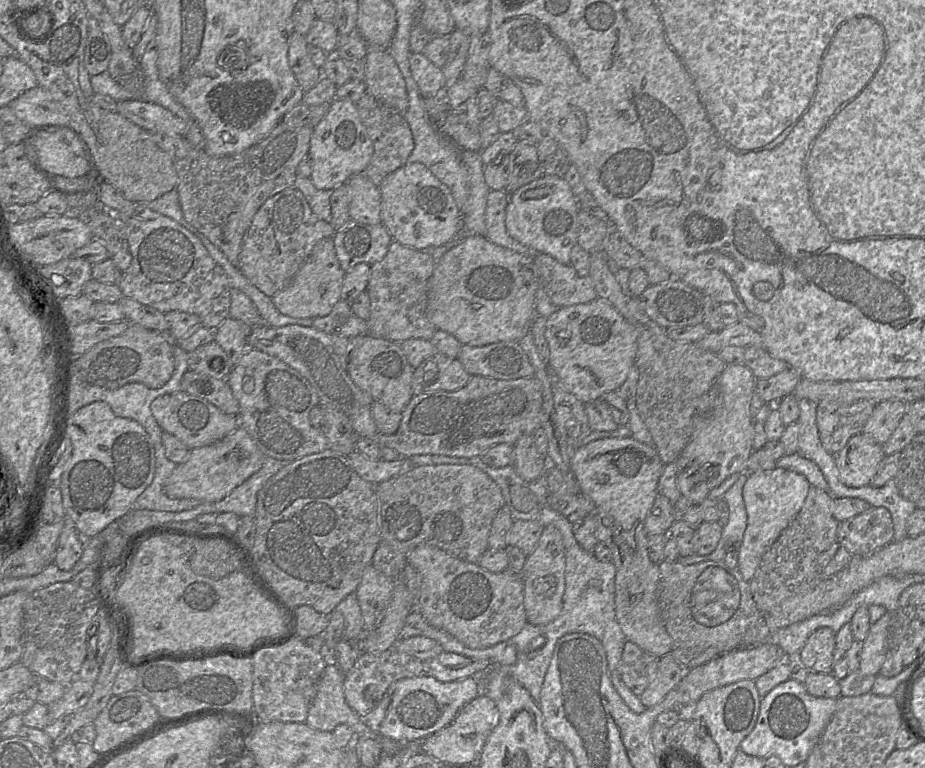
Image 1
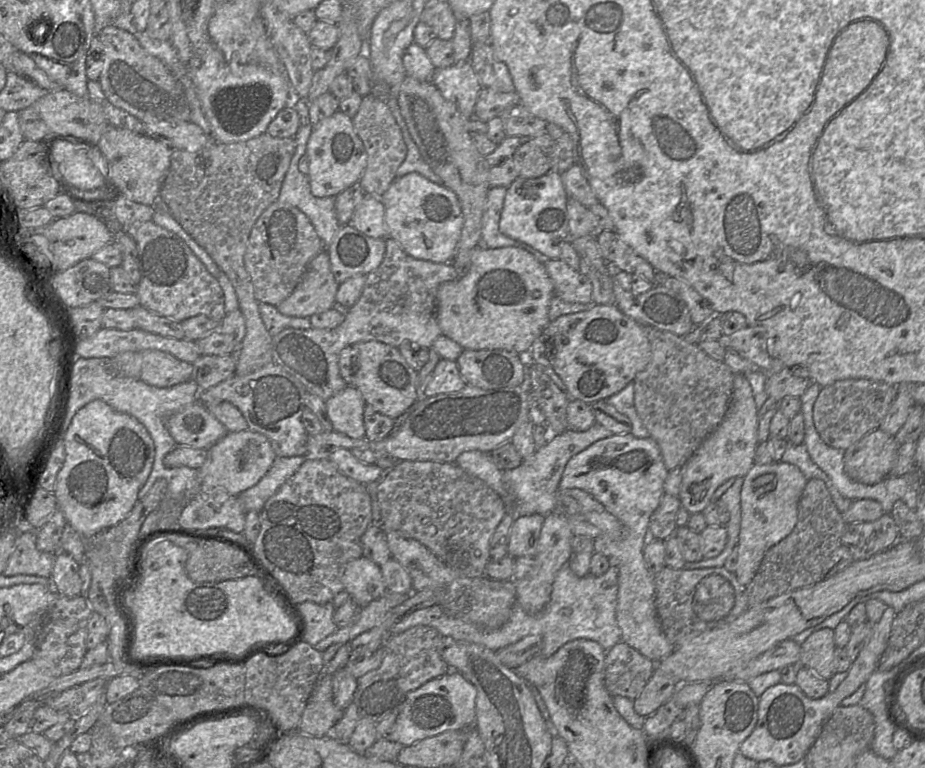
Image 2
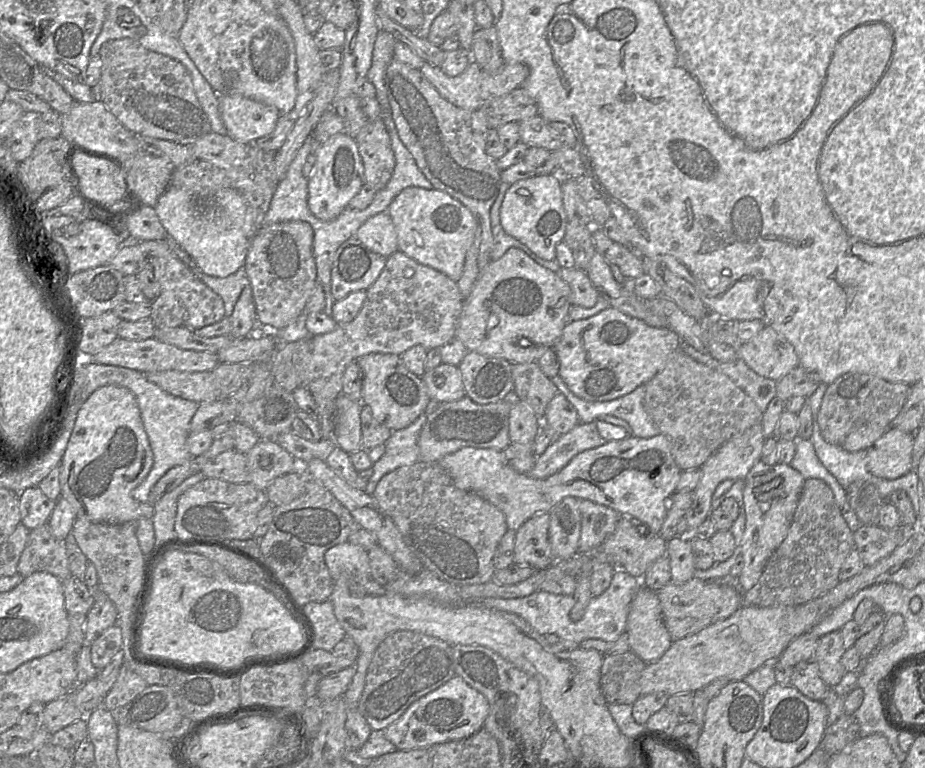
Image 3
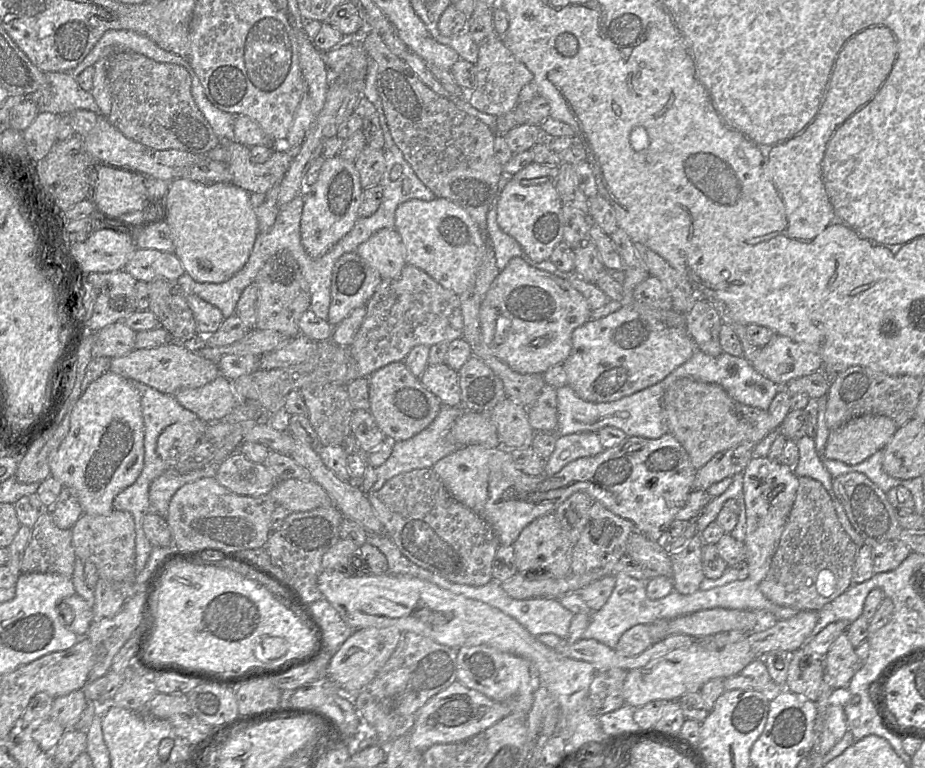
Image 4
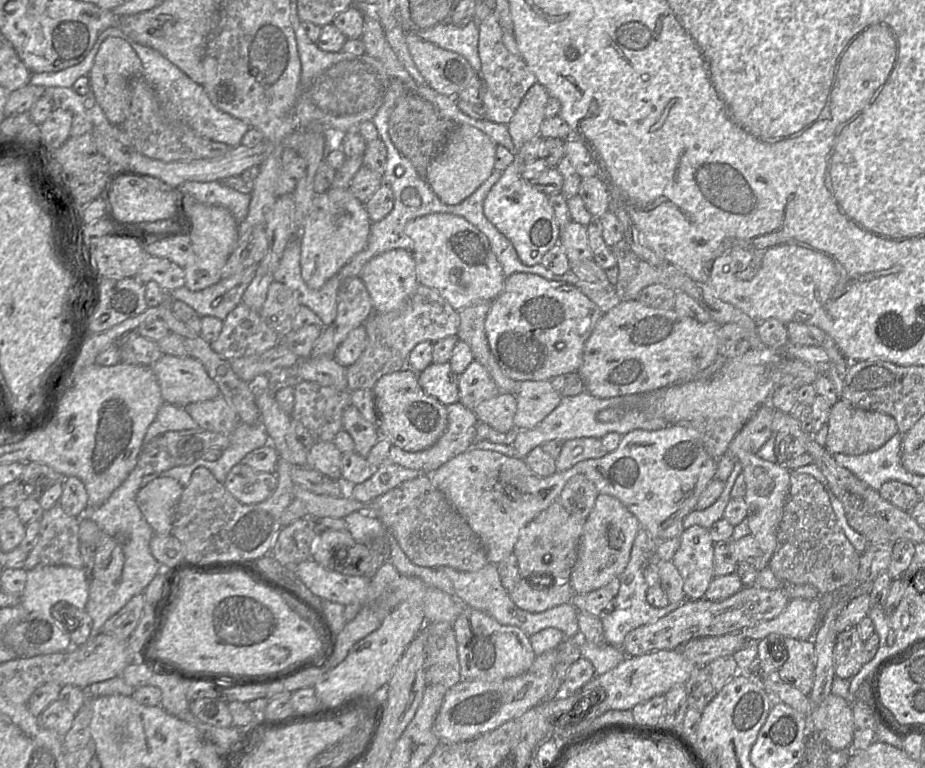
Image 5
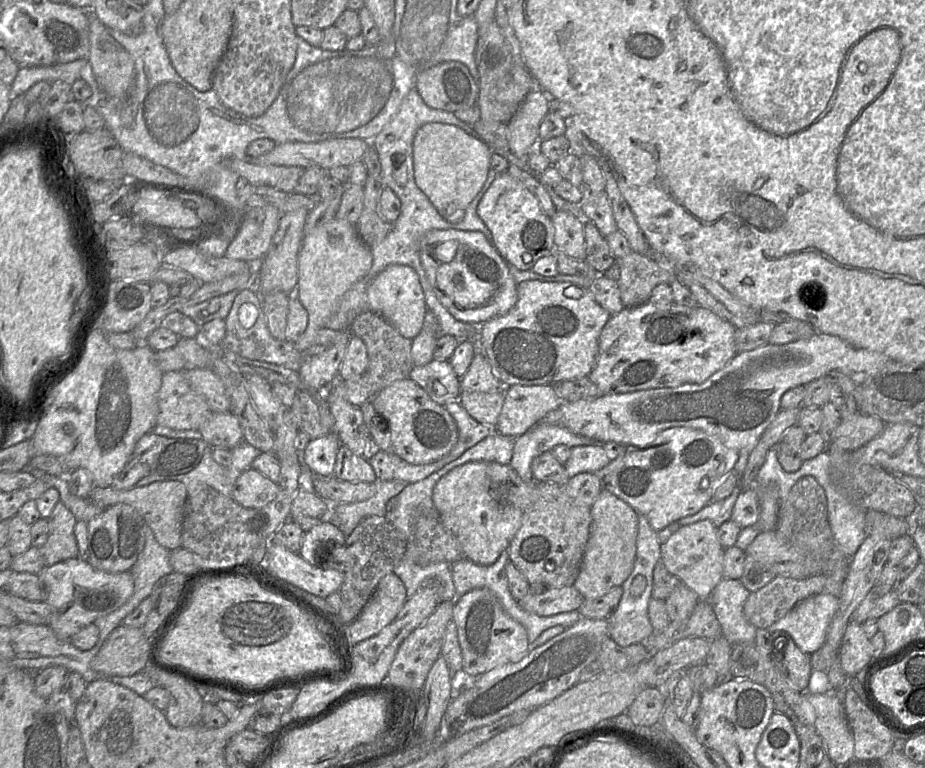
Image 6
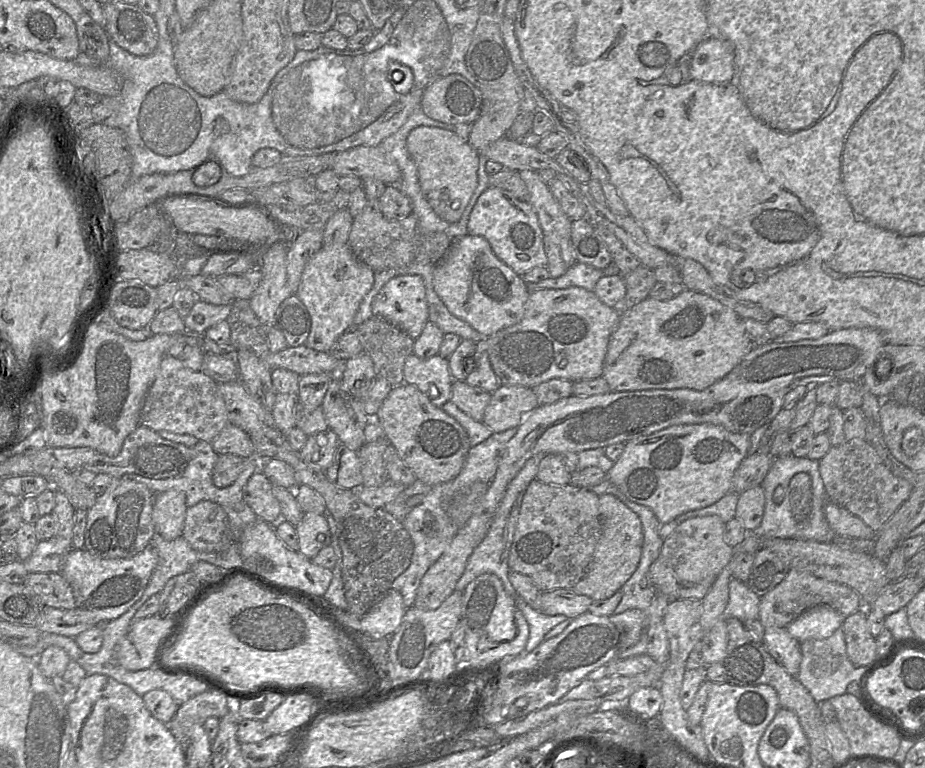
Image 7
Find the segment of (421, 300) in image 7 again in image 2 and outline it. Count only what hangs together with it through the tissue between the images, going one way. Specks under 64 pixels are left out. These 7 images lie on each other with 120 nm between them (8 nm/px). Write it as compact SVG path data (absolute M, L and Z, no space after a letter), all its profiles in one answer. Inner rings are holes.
M365 194L355 208L350 223L355 229L373 238L388 238L384 205L380 198Z

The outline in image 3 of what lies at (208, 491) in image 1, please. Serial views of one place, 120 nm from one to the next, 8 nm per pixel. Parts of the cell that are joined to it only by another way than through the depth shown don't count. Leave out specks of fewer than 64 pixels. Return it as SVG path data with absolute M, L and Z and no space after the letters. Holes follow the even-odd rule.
M259 439L245 456L249 483L257 489L265 490L275 478L291 472L306 473L303 460L296 460L274 439Z

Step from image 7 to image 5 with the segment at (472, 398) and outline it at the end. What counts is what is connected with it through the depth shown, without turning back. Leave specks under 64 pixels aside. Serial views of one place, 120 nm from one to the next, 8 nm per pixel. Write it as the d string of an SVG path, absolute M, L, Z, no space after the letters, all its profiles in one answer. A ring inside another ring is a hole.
M500 392L497 396L480 402L473 412L479 421L486 423L501 433L508 433L516 430L514 427L516 410L516 396Z

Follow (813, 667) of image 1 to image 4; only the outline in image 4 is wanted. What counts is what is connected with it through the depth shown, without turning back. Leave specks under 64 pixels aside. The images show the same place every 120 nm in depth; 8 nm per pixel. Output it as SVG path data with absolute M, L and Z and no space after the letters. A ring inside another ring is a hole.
M846 632L841 633L823 657L824 672L834 689L847 689L858 669L858 657L855 647L849 641Z

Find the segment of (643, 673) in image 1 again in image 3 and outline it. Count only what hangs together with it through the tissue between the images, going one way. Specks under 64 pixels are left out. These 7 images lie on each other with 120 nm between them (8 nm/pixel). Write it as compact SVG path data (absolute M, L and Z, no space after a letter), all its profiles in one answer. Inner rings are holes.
M634 652L604 655L600 688L608 704L632 705L640 696L640 679L646 663Z

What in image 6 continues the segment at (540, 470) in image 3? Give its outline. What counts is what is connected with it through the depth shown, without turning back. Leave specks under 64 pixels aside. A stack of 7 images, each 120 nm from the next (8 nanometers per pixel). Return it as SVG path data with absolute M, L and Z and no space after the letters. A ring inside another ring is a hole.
M603 444L578 445L571 448L571 455L564 464L569 478L581 473L595 473L610 463Z

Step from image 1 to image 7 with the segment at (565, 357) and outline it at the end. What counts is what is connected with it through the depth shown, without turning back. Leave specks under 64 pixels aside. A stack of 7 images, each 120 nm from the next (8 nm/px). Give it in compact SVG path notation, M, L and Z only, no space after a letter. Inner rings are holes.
M684 289L669 300L647 297L621 312L608 343L601 377L613 392L681 388L702 391L725 377L753 347L742 319L732 309L706 294Z

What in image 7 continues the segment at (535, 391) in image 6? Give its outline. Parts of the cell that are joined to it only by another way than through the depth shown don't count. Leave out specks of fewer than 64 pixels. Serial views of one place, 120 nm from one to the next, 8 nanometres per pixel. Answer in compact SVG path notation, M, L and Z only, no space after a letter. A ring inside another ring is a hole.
M501 385L491 393L482 422L493 433L518 428L527 413L539 406L532 388Z

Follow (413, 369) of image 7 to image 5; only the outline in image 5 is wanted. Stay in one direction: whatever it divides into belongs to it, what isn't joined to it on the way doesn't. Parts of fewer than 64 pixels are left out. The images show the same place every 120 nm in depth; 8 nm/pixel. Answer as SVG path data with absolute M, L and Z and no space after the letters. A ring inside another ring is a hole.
M431 363L418 373L418 382L423 391L447 406L459 401L458 375L449 364Z

